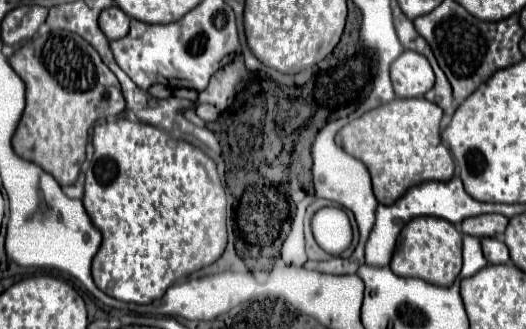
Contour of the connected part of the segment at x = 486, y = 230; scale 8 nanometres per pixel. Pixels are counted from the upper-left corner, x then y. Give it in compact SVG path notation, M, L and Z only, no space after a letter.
M483 214L483 216L463 220L461 232L477 236L477 238L491 236L491 238L503 240L503 232L505 232L507 224L509 224L509 218L503 214Z

